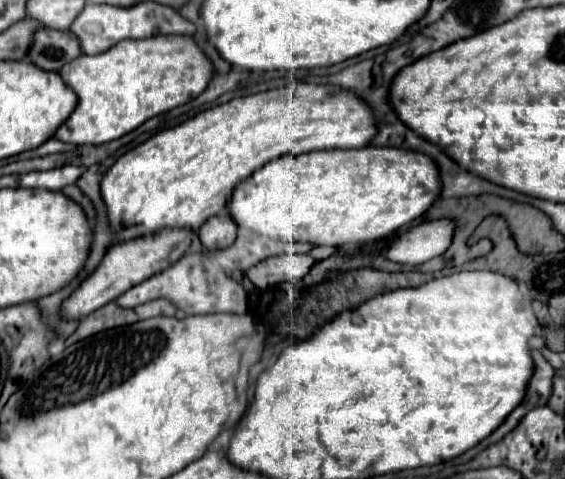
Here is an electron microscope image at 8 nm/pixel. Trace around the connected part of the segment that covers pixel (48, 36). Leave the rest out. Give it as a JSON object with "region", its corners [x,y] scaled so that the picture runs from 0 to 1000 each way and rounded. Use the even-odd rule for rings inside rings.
{"region":[[[74,58],[60,75],[60,92],[50,104],[50,125],[74,146],[106,146],[117,125],[127,129],[142,113],[142,88],[124,63],[106,67]]]}

